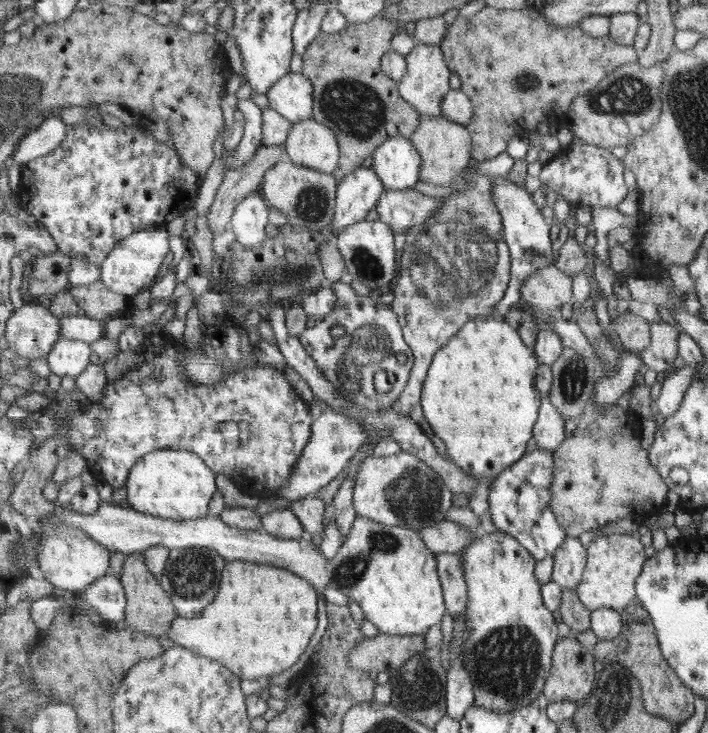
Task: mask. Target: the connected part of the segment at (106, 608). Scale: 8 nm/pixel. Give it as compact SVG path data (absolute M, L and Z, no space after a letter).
M115 574L103 576L87 587L83 594L75 596L84 597L82 601L91 605L103 621L116 622L126 618L128 601L126 588L123 586L121 578Z

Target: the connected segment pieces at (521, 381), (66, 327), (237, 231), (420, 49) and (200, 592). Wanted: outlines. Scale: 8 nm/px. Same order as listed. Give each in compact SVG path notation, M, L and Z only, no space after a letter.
M499 317L465 324L450 342L447 348L441 348L435 354L428 371L421 400L424 418L434 434L444 441L448 456L466 473L496 478L524 457L527 442L534 438L543 400L536 384L539 361L518 329Z
M85 313L64 317L61 322L63 339L81 340L89 343L105 337L105 321L88 316Z
M262 193L249 194L235 207L232 230L235 238L246 247L257 247L267 240L265 226L269 224L269 204Z
M415 41L414 48L406 55L408 63L407 74L398 82L401 96L423 116L443 116L443 110L439 104L443 104L443 98L451 90L451 70L446 62L441 45L423 44Z
M189 548L173 549L167 566L163 571L160 582L163 588L170 592L171 600L174 601L178 616L191 619L197 618L214 602L218 595L222 574L228 561L214 549L209 548Z

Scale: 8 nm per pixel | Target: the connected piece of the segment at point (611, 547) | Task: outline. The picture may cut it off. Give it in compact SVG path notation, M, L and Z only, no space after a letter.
M619 534L597 537L588 547L588 561L581 583L577 585L578 595L583 604L592 611L612 608L623 612L637 601L636 583L647 556L637 534Z

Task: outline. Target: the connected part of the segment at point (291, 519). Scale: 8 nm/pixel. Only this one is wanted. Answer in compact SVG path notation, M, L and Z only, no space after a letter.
M291 508L265 513L262 522L262 528L280 540L300 540L307 536L303 523Z

